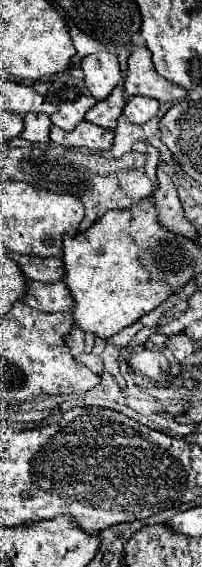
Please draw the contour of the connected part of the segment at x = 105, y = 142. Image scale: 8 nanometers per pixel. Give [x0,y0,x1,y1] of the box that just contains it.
[50,121,114,149]

